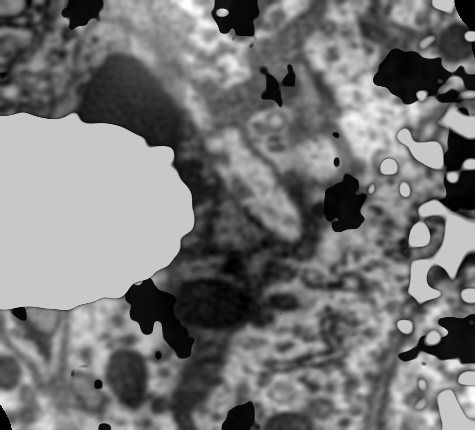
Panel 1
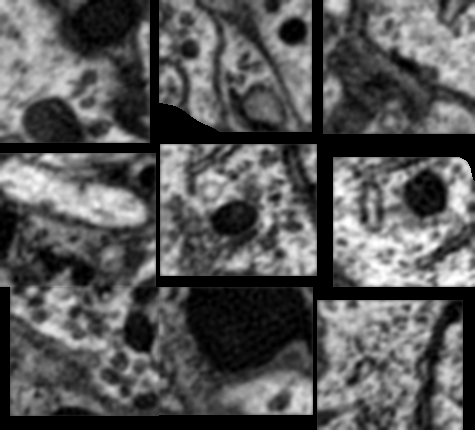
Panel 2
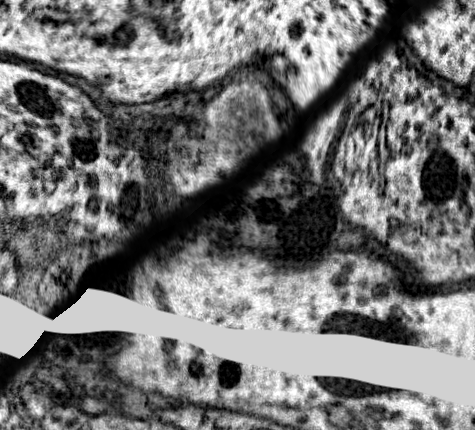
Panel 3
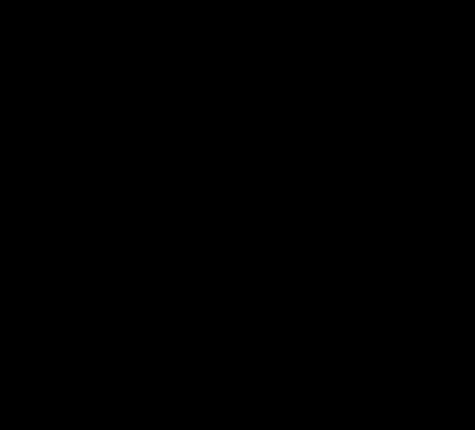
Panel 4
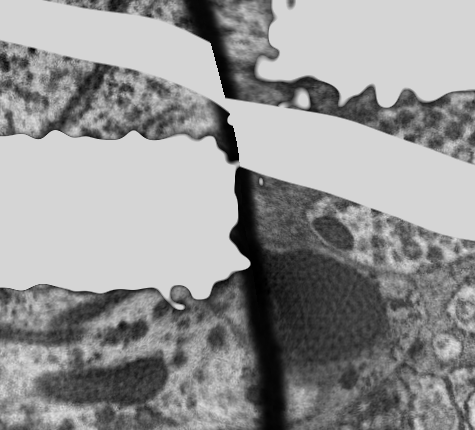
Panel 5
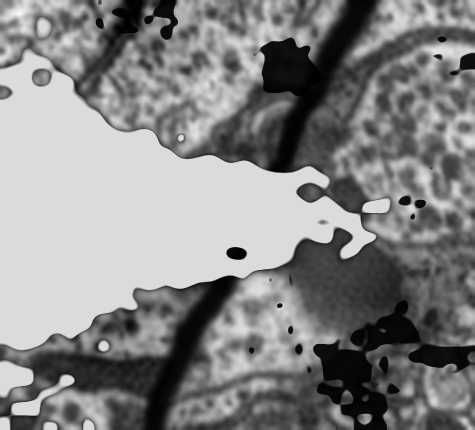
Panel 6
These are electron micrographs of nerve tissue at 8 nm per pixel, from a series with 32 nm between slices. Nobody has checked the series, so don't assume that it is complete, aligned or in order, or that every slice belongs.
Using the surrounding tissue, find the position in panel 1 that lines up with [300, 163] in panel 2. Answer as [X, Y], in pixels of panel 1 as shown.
[388, 394]

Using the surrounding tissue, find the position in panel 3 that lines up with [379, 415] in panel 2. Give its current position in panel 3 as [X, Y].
[371, 96]

